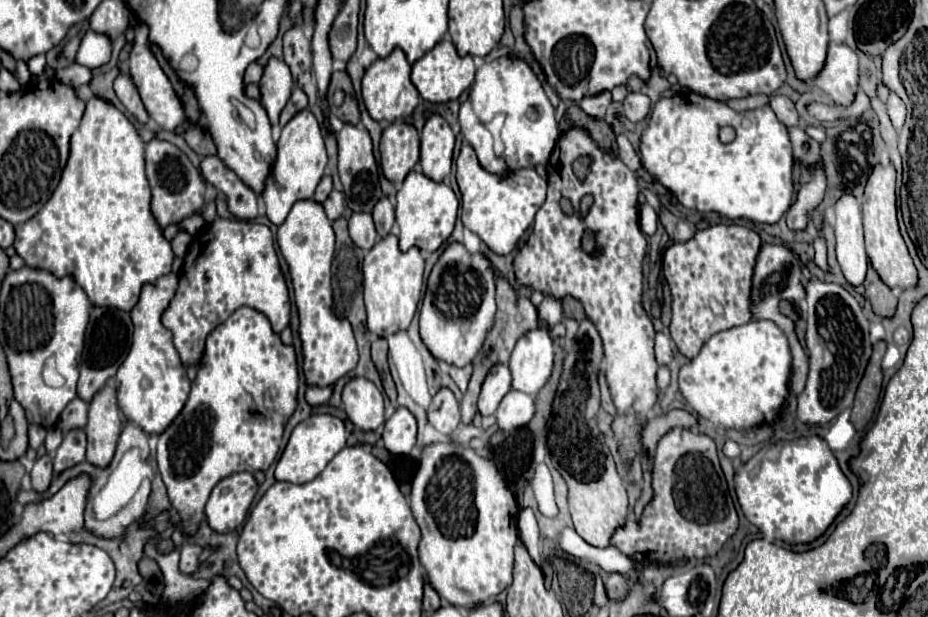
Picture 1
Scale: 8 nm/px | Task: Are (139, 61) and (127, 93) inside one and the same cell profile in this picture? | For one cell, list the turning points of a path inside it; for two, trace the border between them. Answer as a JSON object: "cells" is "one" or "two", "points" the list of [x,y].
{"cells":"two","points":[[127,69],[131,74],[132,80],[134,81],[136,88],[138,89],[140,98],[144,103],[146,112],[149,114],[150,122]]}

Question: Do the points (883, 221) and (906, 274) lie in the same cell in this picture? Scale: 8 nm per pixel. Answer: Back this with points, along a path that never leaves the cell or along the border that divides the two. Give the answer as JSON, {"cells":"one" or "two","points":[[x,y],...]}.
{"cells":"one","points":[[891,248]]}

